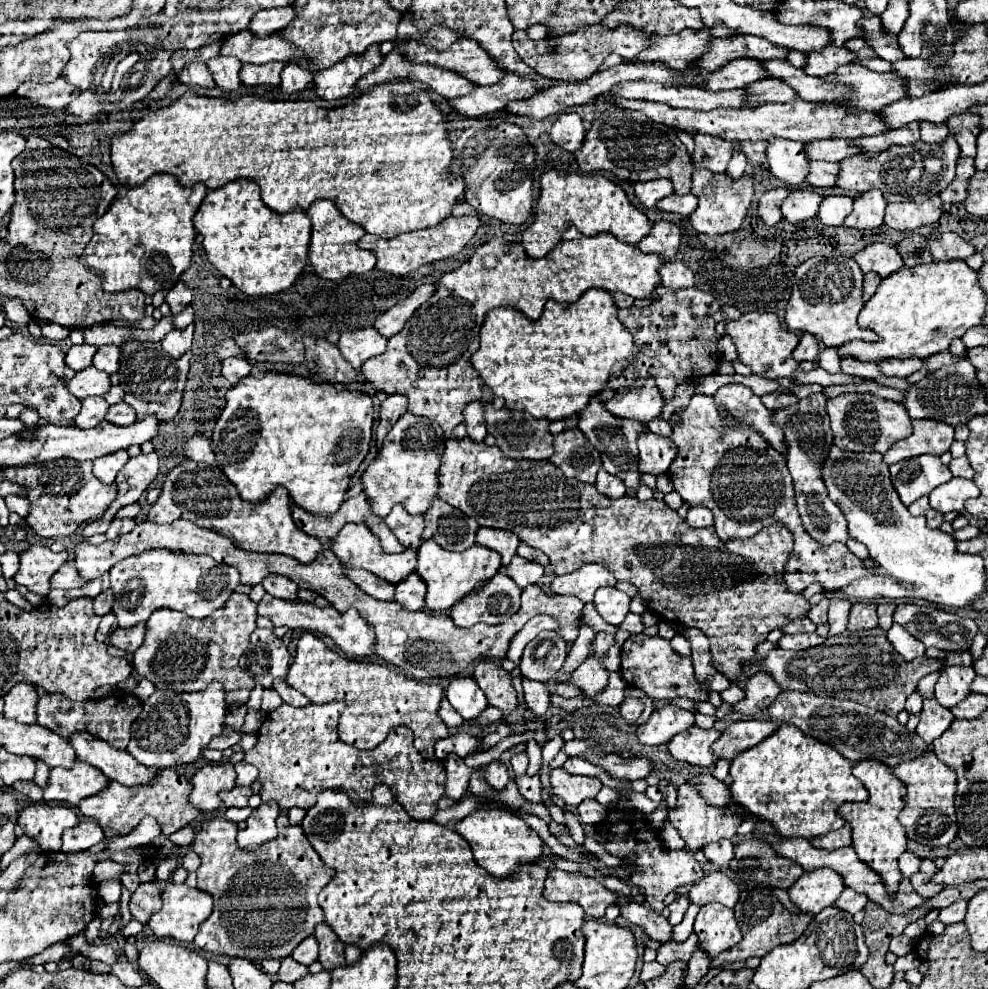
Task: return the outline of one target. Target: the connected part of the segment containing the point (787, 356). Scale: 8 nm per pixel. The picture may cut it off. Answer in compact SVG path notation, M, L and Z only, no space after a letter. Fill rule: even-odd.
M745 313L741 315L737 321L727 321L725 333L733 339L737 351L739 351L739 359L741 363L749 365L751 371L759 377L765 379L781 379L787 377L791 379L795 385L807 385L807 383L819 383L823 387L827 385L847 385L847 383L863 383L863 379L855 379L851 375L845 373L805 373L799 367L799 361L795 361L791 357L791 353L795 351L797 343L799 343L799 335L789 331L775 313Z

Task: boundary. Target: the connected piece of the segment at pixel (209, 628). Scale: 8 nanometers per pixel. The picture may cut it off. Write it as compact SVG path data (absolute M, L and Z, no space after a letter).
M233 593L221 609L199 621L187 619L187 615L175 611L155 611L155 615L147 619L143 645L133 653L133 669L141 677L147 677L157 689L171 689L177 693L203 691L211 681L219 681L225 689L227 707L243 705L255 681L237 663L249 645L255 619L257 603L241 593Z

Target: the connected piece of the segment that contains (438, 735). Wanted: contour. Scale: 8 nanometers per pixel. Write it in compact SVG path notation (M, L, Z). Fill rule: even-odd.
M303 633L297 641L295 659L287 673L287 685L301 691L311 703L323 705L329 701L345 701L345 711L339 719L339 739L357 749L375 749L385 741L389 731L405 725L415 733L415 743L425 759L435 757L435 743L449 735L449 729L439 719L439 703L443 689L437 683L409 679L387 665L351 661L327 649L325 643L313 633Z

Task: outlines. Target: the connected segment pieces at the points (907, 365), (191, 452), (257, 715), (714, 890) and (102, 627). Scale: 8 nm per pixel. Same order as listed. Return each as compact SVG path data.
M887 359L887 363L879 363L881 371L889 377L909 377L911 373L923 369L923 365L925 365L923 359L907 359L907 361Z
M193 435L187 439L183 447L183 459L193 459L193 461L203 461L207 465L213 465L213 451L209 447L209 439L203 435Z
M249 711L247 717L245 717L241 733L257 733L259 727L261 727L261 723L263 723L263 719L265 719L263 711Z
M715 871L705 875L701 881L697 881L689 889L689 901L695 905L707 905L711 901L717 901L729 909L735 907L739 899L739 887L733 883L723 871Z
M109 612L107 615L102 617L102 620L99 624L95 638L100 643L107 643L108 637L113 630L113 627L116 623L116 617L112 612Z

